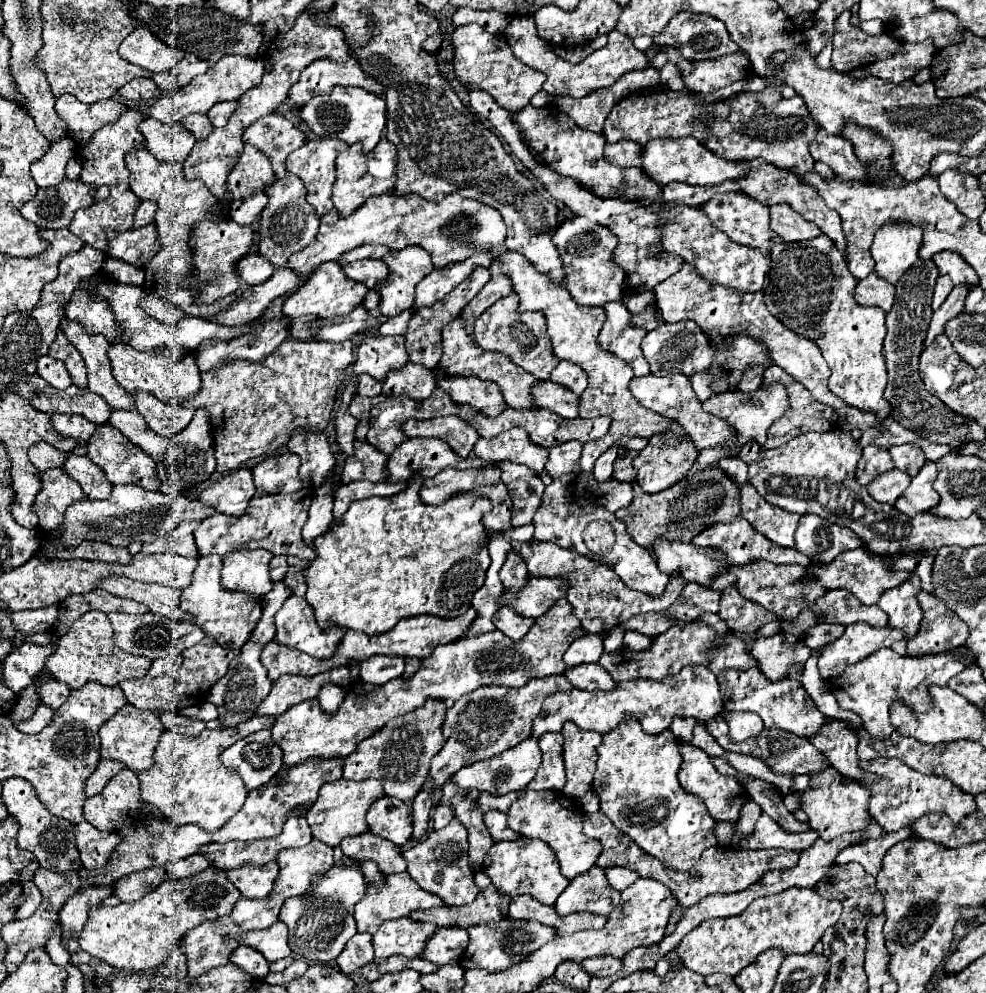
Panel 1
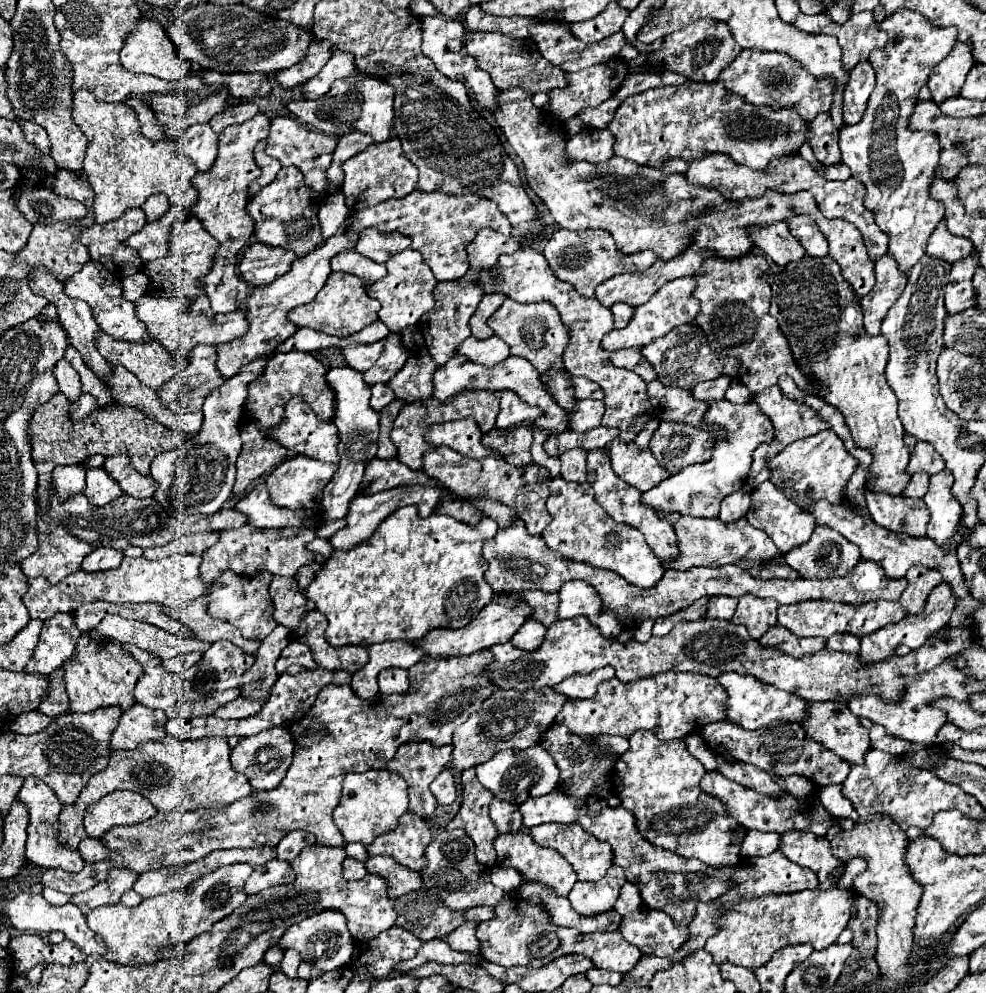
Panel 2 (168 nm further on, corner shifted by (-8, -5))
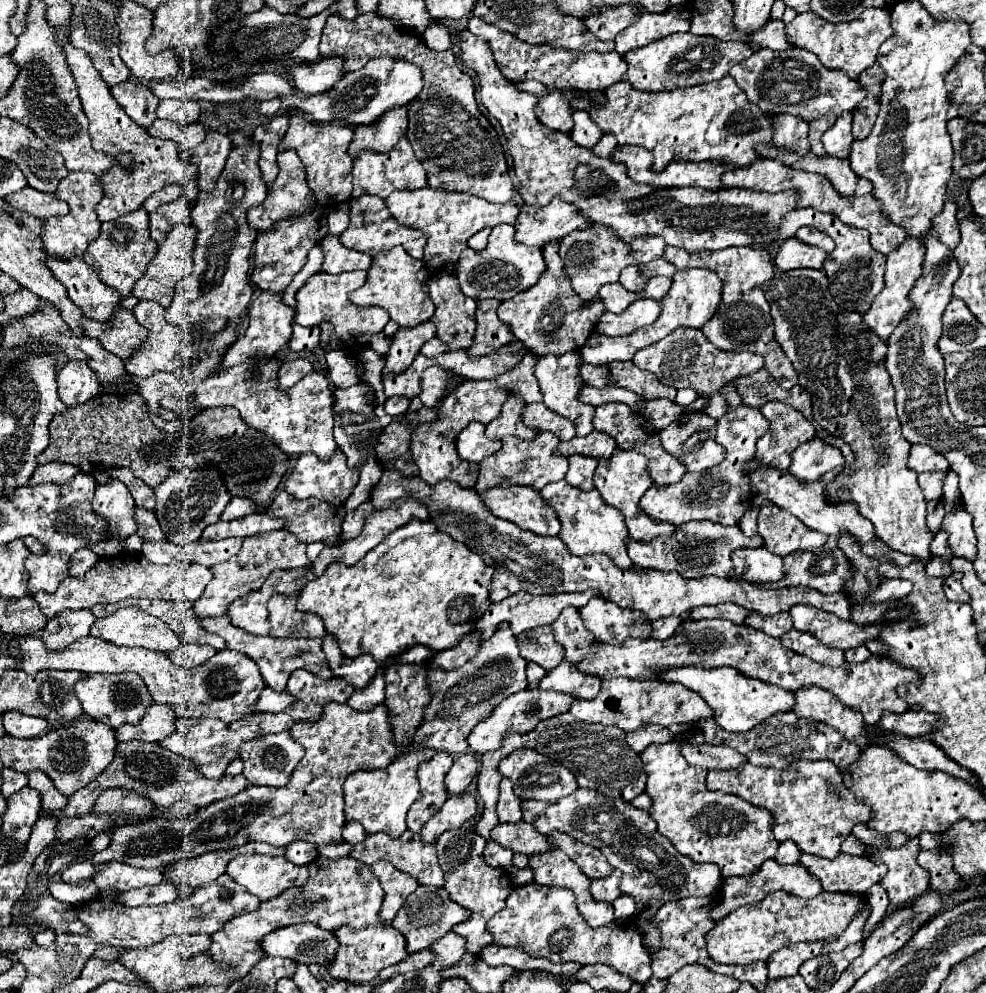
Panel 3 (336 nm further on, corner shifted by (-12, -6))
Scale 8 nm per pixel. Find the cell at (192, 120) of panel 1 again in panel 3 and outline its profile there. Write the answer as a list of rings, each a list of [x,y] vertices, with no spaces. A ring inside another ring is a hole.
[[[208,132],[206,140],[198,144],[194,150],[180,152],[180,158],[184,162],[198,166],[198,188],[204,192],[212,192],[216,186],[216,178],[222,174],[226,158],[232,150],[232,142],[228,136],[222,136],[218,132]]]

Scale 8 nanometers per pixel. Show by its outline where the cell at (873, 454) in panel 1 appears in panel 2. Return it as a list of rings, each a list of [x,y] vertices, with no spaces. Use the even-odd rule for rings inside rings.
[[[864,485],[866,505],[874,523],[912,537],[926,535],[928,509],[922,499],[890,497],[888,493],[870,493],[870,485]]]

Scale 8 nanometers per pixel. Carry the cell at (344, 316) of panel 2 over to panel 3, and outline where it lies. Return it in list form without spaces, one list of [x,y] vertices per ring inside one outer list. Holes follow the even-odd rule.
[[[318,272],[308,278],[308,282],[298,290],[296,300],[296,322],[300,326],[318,326],[320,322],[330,322],[336,328],[336,334],[346,342],[360,342],[384,330],[390,316],[382,308],[360,308],[348,300],[348,294],[360,288],[366,282],[366,272],[344,272],[344,274],[326,274]]]

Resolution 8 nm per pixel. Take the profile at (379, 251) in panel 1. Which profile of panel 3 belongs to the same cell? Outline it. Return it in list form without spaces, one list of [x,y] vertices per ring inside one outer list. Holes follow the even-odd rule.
[[[362,196],[362,198],[352,198],[350,200],[350,222],[348,222],[348,228],[340,234],[340,242],[346,244],[346,248],[350,248],[350,250],[360,250],[360,252],[366,252],[370,256],[402,244],[412,258],[422,260],[424,246],[426,246],[426,236],[422,232],[414,230],[414,228],[398,224],[390,216],[382,198]]]

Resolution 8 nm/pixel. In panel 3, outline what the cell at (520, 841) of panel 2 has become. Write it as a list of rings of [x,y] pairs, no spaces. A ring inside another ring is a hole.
[[[524,820],[514,822],[514,824],[498,824],[490,832],[490,838],[494,842],[498,842],[500,846],[510,848],[514,854],[522,852],[522,854],[528,854],[528,856],[542,854],[550,846],[548,838],[544,834],[538,834],[538,830]]]

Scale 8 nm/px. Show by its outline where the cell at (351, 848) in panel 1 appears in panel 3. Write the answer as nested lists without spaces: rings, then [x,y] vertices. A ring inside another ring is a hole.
[[[390,862],[372,864],[372,872],[378,876],[378,880],[386,892],[386,898],[380,908],[382,924],[392,924],[398,910],[402,908],[402,902],[418,888],[418,882],[412,876],[402,874],[400,870],[394,870],[394,866]]]

